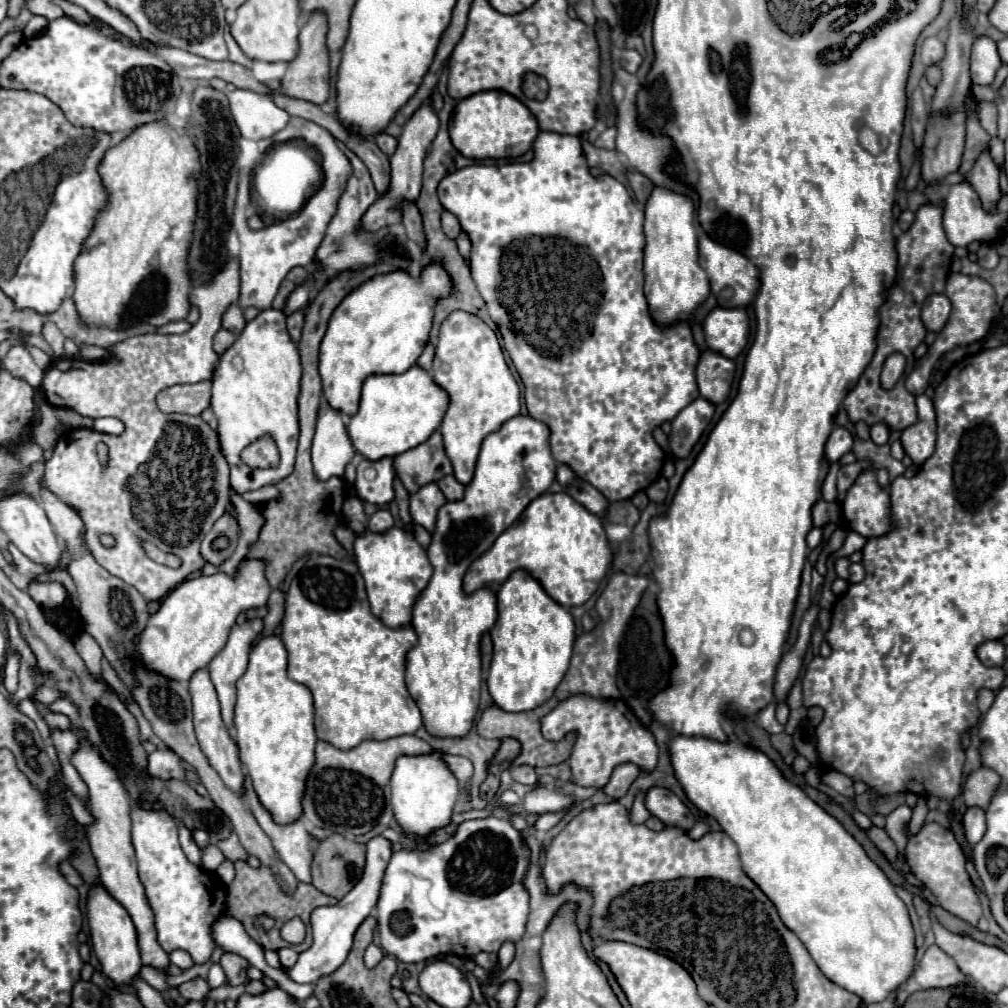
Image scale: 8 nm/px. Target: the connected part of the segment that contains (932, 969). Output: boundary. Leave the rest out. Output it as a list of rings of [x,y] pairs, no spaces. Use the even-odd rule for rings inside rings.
[[[931,945],[921,963],[915,967],[913,973],[915,981],[921,989],[933,989],[933,987],[949,987],[965,981],[965,975],[957,969],[955,961],[943,953],[937,945]]]

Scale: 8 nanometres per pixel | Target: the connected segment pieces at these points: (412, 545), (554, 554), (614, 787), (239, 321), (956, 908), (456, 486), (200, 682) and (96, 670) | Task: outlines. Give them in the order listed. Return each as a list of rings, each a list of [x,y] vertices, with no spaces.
[[[391,527],[385,533],[355,533],[353,541],[355,563],[365,579],[365,588],[371,611],[389,627],[401,627],[411,623],[411,607],[417,595],[427,587],[433,567],[425,549],[415,541],[411,531]]]
[[[543,493],[533,499],[525,513],[493,543],[493,547],[473,561],[465,577],[465,591],[501,585],[515,569],[527,569],[563,607],[583,605],[605,579],[613,563],[613,545],[599,515],[587,511],[567,493]]]
[[[633,763],[619,765],[613,771],[609,783],[603,787],[603,793],[609,795],[611,799],[621,799],[629,791],[629,787],[637,779],[637,775],[639,775],[639,767],[637,765],[633,765]]]
[[[231,303],[223,315],[223,329],[229,329],[239,335],[243,331],[243,327],[245,327],[245,319],[241,315],[241,309],[237,303]]]
[[[925,823],[917,835],[909,837],[909,825],[905,825],[905,835],[907,835],[907,847],[905,847],[905,861],[911,869],[913,875],[917,875],[919,881],[937,897],[939,905],[953,913],[955,917],[971,923],[973,927],[977,925],[981,917],[981,903],[973,891],[973,883],[965,871],[965,855],[961,845],[957,843],[955,835],[945,829],[939,823]]]
[[[445,475],[443,479],[437,481],[437,487],[443,491],[443,495],[449,499],[449,501],[455,501],[457,497],[461,497],[463,493],[463,485],[453,477],[453,475]]]
[[[205,669],[197,671],[191,677],[189,693],[191,693],[191,699],[193,699],[193,723],[195,723],[195,733],[197,733],[197,741],[201,745],[201,751],[209,759],[209,765],[219,773],[219,777],[223,779],[227,789],[231,789],[233,793],[243,797],[245,795],[245,775],[243,775],[243,769],[241,769],[239,747],[233,741],[233,737],[229,735],[229,731],[227,731],[227,727],[221,719],[221,707],[219,707],[219,701],[217,701],[217,693],[215,693],[215,687],[213,687],[209,673]]]
[[[81,631],[79,635],[75,635],[73,645],[75,645],[79,657],[85,661],[87,673],[89,673],[93,679],[101,681],[101,657],[103,657],[103,651],[101,651],[101,647],[97,645],[97,641],[95,641],[87,631]]]

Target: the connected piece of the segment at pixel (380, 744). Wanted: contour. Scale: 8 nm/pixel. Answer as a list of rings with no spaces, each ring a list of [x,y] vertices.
[[[401,735],[385,741],[363,741],[361,745],[347,751],[337,749],[327,741],[317,741],[315,765],[309,771],[301,801],[303,817],[329,833],[339,833],[345,837],[371,831],[387,805],[389,779],[395,759],[399,755],[419,755],[429,751],[433,751],[431,745],[417,739],[415,735]]]

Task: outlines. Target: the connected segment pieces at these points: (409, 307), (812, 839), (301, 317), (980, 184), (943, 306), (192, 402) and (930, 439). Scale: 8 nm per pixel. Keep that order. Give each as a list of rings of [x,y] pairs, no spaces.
[[[439,261],[425,265],[419,277],[397,269],[377,273],[353,289],[333,311],[321,341],[319,373],[323,379],[323,395],[329,405],[347,415],[355,415],[361,385],[369,375],[403,373],[413,367],[429,341],[435,303],[449,297],[451,289],[451,275]]]
[[[673,737],[669,743],[675,777],[687,797],[705,815],[713,817],[735,841],[747,877],[773,901],[787,929],[791,929],[821,973],[839,987],[859,995],[863,1003],[883,1001],[913,973],[915,935],[905,903],[897,897],[895,885],[867,857],[863,847],[825,813],[805,791],[787,781],[775,763],[761,751],[741,749],[733,741],[719,743],[701,737]]]
[[[299,309],[299,311],[295,311],[295,313],[291,313],[291,315],[287,317],[287,329],[289,329],[289,335],[291,335],[293,341],[299,341],[303,323],[305,323],[305,313],[303,313],[303,309]]]
[[[989,149],[981,151],[971,173],[967,175],[967,181],[979,193],[985,209],[991,209],[995,205],[997,197],[1001,195],[1001,191],[999,191],[999,167],[993,161]]]
[[[933,293],[925,299],[921,319],[929,331],[941,331],[949,319],[951,301],[945,293]]]
[[[201,381],[193,385],[173,385],[163,389],[159,395],[159,409],[169,413],[169,401],[173,401],[173,413],[201,415],[209,407],[211,381]]]
[[[927,395],[917,397],[917,423],[909,425],[901,433],[901,445],[905,453],[913,459],[915,465],[923,465],[935,449],[935,409],[933,401]]]

